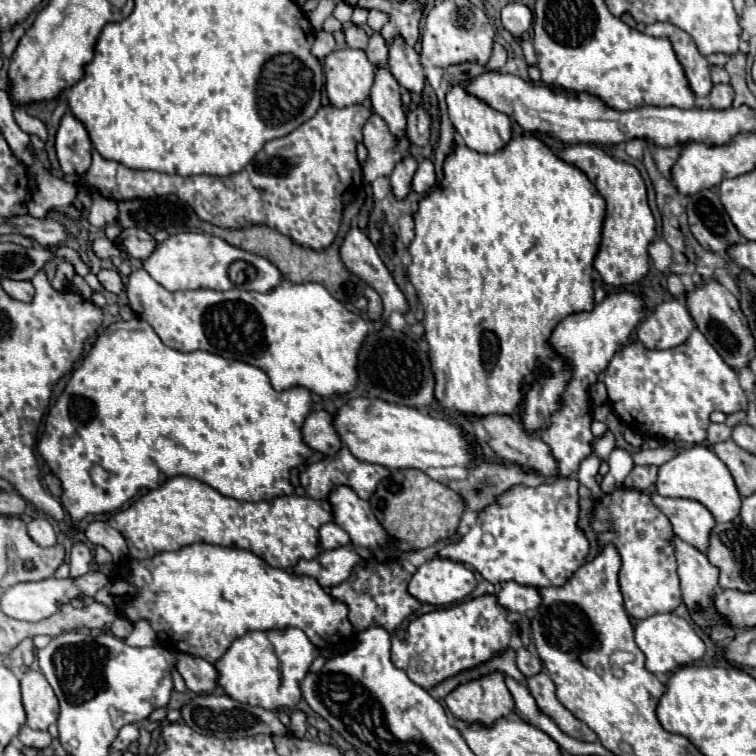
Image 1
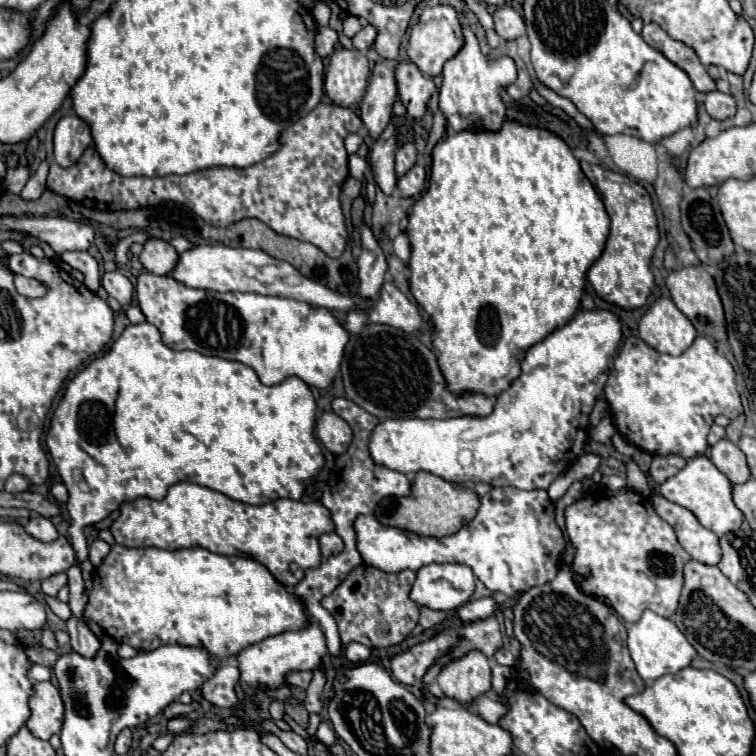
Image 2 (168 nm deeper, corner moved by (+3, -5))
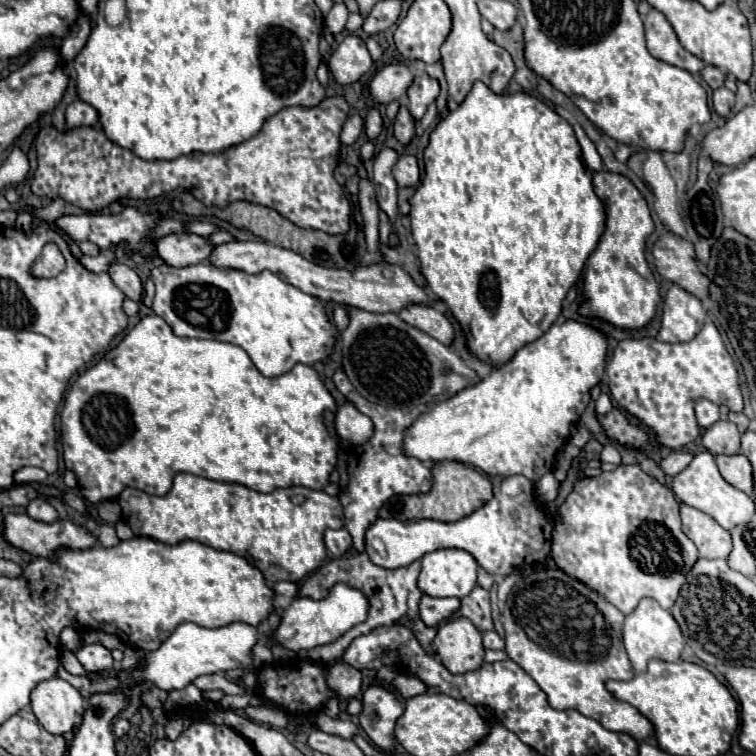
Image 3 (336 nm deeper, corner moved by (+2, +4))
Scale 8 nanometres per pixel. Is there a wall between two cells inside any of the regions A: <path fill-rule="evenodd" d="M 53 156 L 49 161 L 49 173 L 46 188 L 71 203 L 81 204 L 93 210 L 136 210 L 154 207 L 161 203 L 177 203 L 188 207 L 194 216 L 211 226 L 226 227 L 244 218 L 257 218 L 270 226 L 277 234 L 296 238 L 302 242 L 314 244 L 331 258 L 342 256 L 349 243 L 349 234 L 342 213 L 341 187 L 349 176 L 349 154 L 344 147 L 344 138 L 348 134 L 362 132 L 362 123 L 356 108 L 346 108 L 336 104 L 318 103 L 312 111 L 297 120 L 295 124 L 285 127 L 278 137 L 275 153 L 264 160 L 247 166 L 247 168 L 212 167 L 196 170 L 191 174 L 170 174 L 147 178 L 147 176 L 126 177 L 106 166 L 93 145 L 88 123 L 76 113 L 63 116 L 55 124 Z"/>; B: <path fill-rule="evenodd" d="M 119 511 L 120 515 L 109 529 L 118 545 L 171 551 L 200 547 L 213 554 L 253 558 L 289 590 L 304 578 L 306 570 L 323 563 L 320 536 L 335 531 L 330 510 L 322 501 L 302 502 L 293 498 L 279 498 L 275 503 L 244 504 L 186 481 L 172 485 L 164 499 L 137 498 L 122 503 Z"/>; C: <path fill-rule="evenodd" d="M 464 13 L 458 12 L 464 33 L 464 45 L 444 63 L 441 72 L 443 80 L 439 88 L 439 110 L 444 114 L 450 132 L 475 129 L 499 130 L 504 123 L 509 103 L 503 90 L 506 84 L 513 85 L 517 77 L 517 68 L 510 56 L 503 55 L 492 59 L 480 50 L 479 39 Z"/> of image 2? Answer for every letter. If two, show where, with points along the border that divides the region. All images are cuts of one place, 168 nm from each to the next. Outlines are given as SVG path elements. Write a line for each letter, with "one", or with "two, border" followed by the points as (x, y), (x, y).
A: two, border (92, 145), (68, 167), (64, 167), (51, 159)
B: one
C: one

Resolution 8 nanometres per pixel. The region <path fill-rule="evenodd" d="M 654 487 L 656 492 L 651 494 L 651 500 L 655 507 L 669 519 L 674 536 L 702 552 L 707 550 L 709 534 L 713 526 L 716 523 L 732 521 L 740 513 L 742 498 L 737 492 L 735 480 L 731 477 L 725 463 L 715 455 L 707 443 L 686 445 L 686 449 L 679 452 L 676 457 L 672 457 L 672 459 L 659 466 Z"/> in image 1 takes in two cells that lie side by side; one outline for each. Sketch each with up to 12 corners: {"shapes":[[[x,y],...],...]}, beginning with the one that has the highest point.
{"shapes":[[[690,444],[658,467],[663,497],[694,499],[716,523],[742,498],[710,445]],[[651,494],[674,536],[706,552],[716,525],[694,499]]]}

